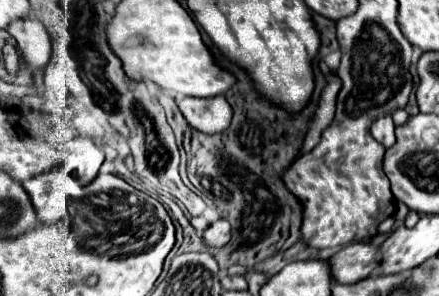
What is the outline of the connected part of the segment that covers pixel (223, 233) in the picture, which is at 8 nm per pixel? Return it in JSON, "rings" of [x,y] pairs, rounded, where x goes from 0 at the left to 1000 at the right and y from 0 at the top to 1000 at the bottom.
{"rings":[[[503,736],[467,777],[462,804],[476,831],[508,831],[517,824],[517,811],[526,811],[526,757],[513,736]]]}

